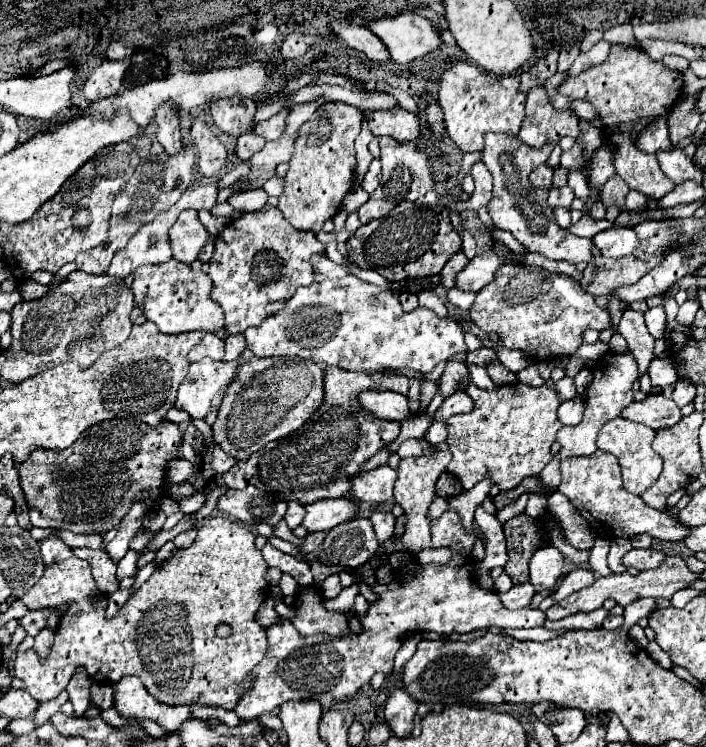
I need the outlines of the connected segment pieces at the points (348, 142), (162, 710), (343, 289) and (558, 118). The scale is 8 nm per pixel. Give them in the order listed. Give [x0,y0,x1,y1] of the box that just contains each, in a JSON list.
[[278,103,362,233],[114,675,192,731],[244,255,466,373],[520,85,578,147]]

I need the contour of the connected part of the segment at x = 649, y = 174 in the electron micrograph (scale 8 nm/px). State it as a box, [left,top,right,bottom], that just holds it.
[560,43,682,201]

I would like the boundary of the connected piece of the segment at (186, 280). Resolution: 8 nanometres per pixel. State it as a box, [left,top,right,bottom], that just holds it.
[132,259,224,333]

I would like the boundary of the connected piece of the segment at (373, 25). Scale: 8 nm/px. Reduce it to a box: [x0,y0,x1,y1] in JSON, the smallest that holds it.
[368,13,442,63]

